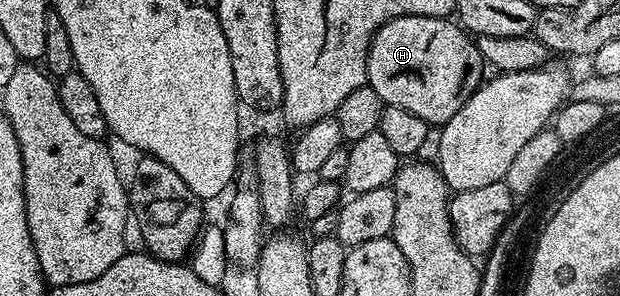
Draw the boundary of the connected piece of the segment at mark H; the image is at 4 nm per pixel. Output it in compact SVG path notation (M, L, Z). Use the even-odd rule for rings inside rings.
M392 18L373 34L369 45L367 85L379 92L386 106L407 108L433 128L451 120L486 78L487 67L476 41L449 18Z

